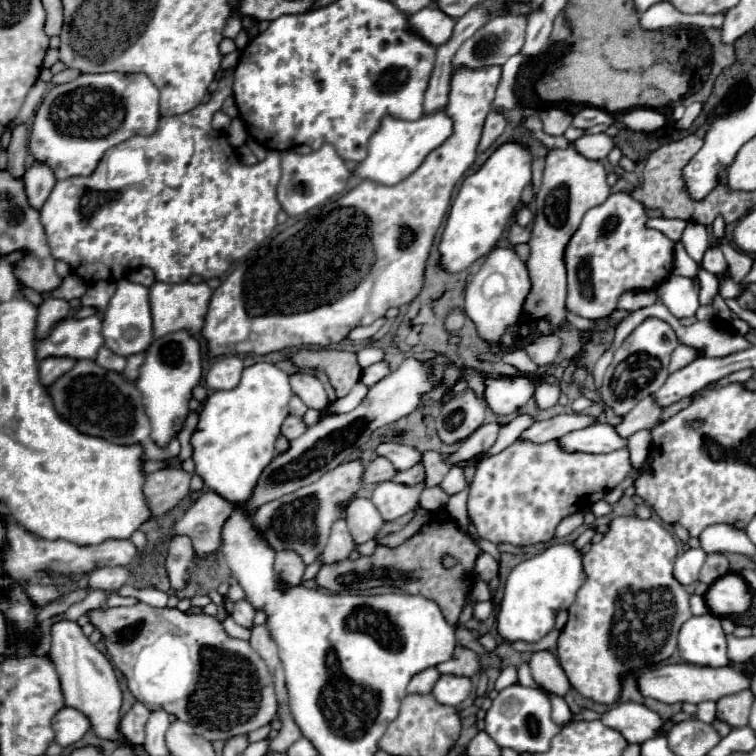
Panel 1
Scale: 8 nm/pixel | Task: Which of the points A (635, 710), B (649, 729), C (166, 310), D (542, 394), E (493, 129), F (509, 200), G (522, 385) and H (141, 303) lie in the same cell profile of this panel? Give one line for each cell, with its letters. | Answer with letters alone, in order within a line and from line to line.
A B
C
D
E
F
G
H

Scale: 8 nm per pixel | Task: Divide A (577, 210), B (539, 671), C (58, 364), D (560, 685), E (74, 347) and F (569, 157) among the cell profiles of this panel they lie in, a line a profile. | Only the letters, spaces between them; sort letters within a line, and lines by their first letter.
A F
B D
C
E

